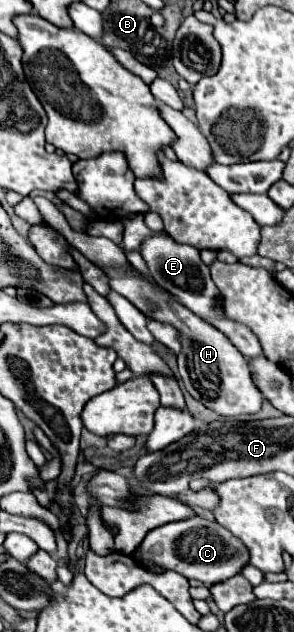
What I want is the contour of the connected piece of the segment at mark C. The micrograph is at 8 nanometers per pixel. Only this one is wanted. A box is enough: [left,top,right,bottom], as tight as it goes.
[133,515,249,587]

